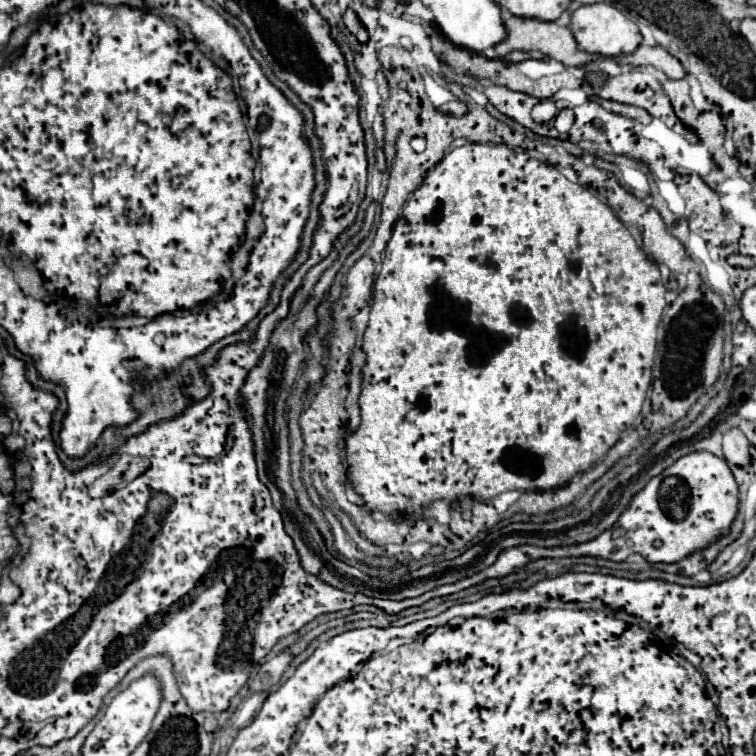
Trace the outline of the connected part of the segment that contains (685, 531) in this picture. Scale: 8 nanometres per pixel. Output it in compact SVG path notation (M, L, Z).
M699 450L681 456L675 464L651 478L647 486L633 496L629 508L619 520L601 532L601 536L573 544L541 548L525 544L521 550L531 558L563 558L563 556L601 556L623 562L631 554L641 554L647 562L679 562L695 550L703 550L717 536L729 532L737 514L737 482L725 460L711 452Z

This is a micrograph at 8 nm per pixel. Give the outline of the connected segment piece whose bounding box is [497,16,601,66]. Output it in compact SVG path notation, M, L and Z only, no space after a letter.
M507 16L505 20L507 24L507 40L501 42L497 46L497 54L499 58L505 58L511 50L525 50L525 52L543 52L555 60L559 60L561 64L565 66L585 66L589 62L595 62L595 60L601 60L601 56L595 56L595 54L587 54L583 52L577 42L575 42L575 36L569 28L563 28L563 26L557 26L555 22L545 22L545 20L537 20L537 18L519 18L519 16Z

